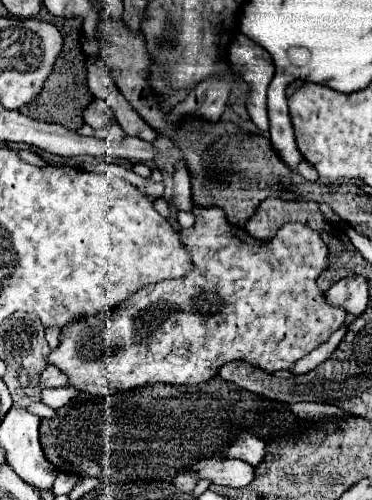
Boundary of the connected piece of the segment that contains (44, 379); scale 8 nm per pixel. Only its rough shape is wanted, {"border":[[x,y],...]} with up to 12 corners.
{"border":[[48,365],[40,375],[40,385],[48,389],[68,385],[68,375]]}

